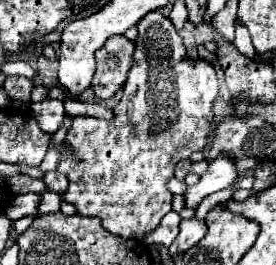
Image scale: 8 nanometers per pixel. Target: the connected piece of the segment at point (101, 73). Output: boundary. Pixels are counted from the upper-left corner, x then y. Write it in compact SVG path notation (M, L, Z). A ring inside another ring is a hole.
M111 36L105 46L101 46L97 52L95 52L95 60L97 60L97 70L95 70L95 76L93 76L93 90L99 98L111 98L127 80L127 72L129 68L133 66L133 50L135 50L135 44L131 40L127 40L125 36Z

